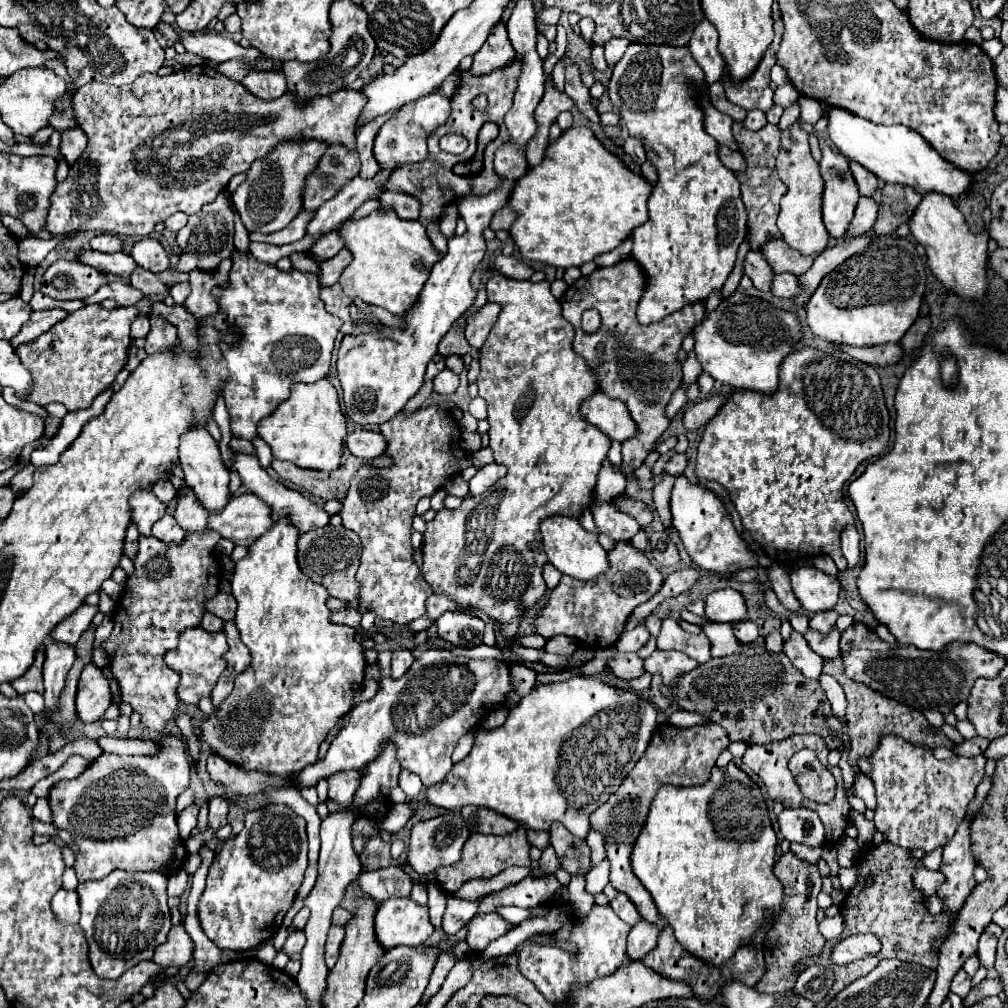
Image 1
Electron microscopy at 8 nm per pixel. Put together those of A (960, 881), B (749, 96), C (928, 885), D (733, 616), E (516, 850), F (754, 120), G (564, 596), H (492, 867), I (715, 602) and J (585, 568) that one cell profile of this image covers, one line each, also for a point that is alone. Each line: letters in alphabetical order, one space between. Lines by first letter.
A
B
C
D I
E H
F
G
J

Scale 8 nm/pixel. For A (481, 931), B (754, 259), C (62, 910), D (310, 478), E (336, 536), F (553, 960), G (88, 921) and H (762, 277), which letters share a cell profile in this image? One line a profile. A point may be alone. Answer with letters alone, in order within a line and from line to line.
A
B H
C
D
E
F
G

